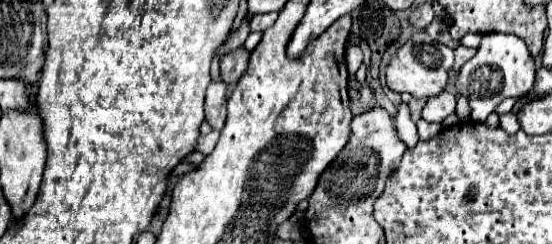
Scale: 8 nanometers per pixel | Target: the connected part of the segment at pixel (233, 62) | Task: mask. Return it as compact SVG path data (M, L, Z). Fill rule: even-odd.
M239 47L233 53L227 53L221 59L219 71L221 71L221 83L225 83L227 87L237 83L237 79L245 73L247 69L247 61L249 61L249 53L245 51L245 47Z

